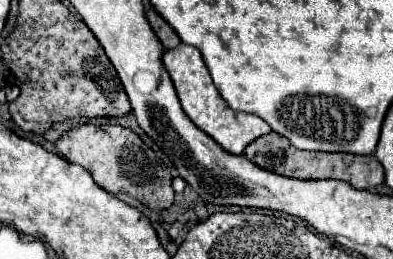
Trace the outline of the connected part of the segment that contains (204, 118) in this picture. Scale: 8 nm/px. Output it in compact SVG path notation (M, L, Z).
M178 45L176 49L168 49L164 53L164 65L174 81L174 87L178 91L180 103L184 113L204 131L208 133L218 145L222 145L226 151L238 155L244 151L244 147L248 143L252 143L254 139L268 135L272 129L268 127L268 123L264 123L264 119L260 119L258 115L246 115L244 111L232 111L222 95L216 91L214 81L210 77L210 71L206 67L206 63L202 61L202 53L198 49L194 49L192 45Z

